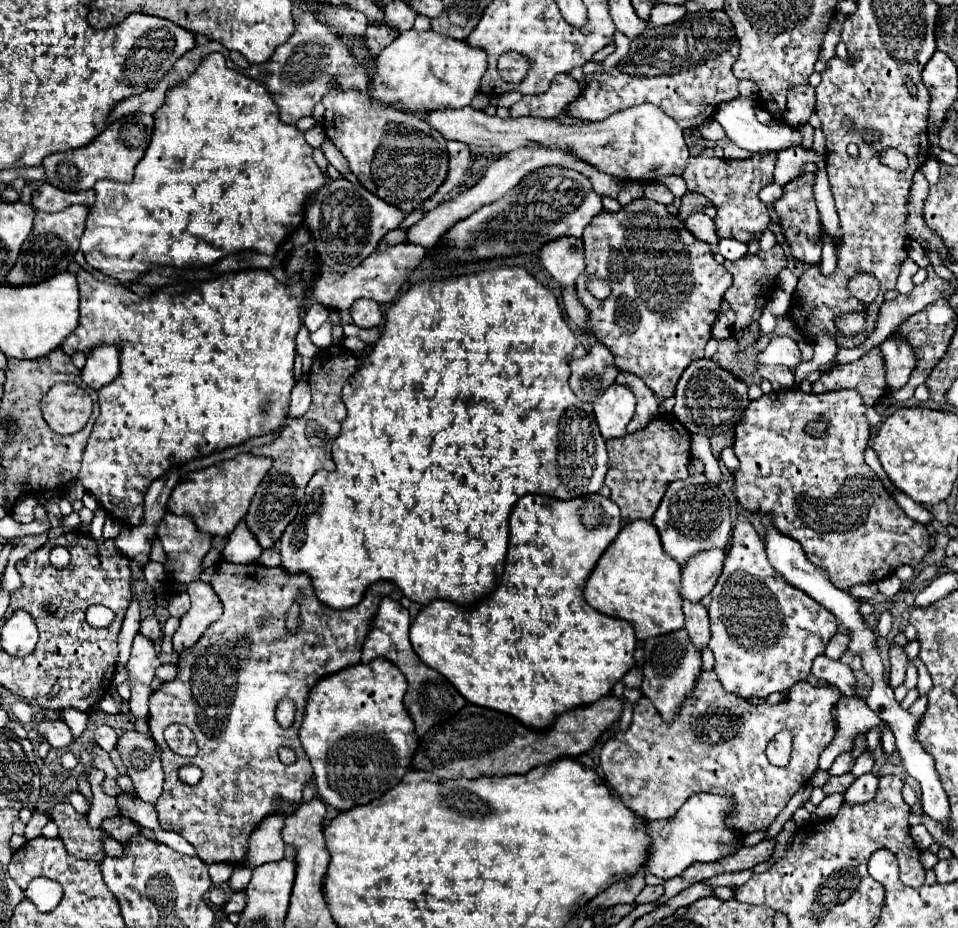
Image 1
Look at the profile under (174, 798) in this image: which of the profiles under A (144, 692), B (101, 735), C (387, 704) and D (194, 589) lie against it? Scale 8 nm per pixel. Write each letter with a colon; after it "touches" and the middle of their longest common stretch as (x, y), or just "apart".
A: touches (148, 706)
B: apart
C: touches (303, 712)
D: touches (213, 622)

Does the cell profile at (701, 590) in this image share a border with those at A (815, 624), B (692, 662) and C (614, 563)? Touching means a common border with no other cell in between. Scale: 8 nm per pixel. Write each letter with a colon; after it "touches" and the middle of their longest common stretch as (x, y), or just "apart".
A: touches (719, 574)
B: apart
C: touches (679, 585)

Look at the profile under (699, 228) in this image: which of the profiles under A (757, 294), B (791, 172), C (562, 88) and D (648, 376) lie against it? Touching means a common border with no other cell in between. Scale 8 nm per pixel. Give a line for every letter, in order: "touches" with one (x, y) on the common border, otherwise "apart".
A: apart
B: apart
C: apart
D: touches (696, 237)

